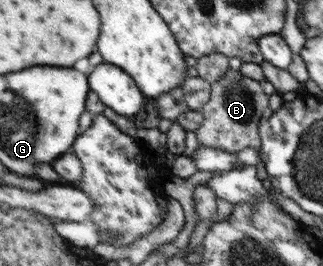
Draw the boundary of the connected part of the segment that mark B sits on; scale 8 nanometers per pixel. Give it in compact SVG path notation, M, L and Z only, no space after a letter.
M228 68L217 82L210 84L210 99L201 110L204 119L195 131L199 146L235 153L251 147L259 152L261 140L258 124L262 111L268 107L268 96L261 88L260 82L243 76L239 70Z

